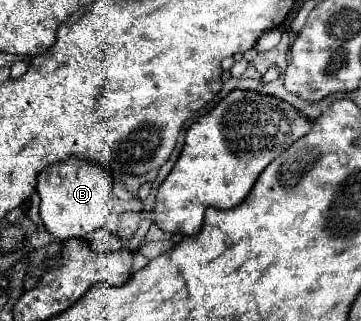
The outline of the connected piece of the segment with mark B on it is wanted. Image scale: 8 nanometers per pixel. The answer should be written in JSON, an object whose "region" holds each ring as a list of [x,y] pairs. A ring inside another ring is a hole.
{"region":[[[63,160],[45,168],[39,174],[37,192],[41,196],[41,220],[55,238],[69,240],[81,238],[95,232],[97,228],[105,228],[111,212],[113,192],[111,192],[111,176],[99,164],[91,164],[89,160]]]}

